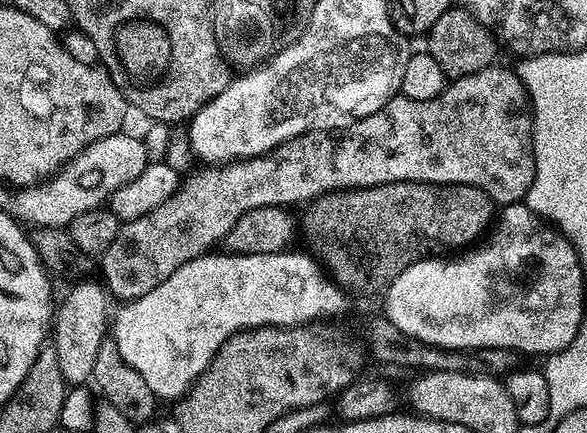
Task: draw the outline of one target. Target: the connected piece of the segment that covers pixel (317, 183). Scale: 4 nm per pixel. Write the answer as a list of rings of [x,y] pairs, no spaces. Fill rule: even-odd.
[[[492,64],[481,72],[473,72],[469,76],[454,79],[444,88],[441,96],[437,96],[433,100],[409,100],[402,96],[390,98],[380,110],[357,120],[352,126],[346,127],[342,133],[309,130],[306,134],[299,134],[296,138],[281,143],[280,146],[274,146],[268,154],[258,154],[255,158],[241,158],[223,165],[211,164],[206,168],[199,168],[203,170],[197,171],[196,174],[188,173],[182,179],[177,193],[171,196],[169,200],[165,200],[165,204],[161,204],[161,208],[153,208],[153,212],[149,212],[137,220],[122,223],[117,232],[117,240],[113,240],[113,244],[109,244],[109,248],[101,255],[101,263],[103,262],[101,278],[109,291],[110,297],[112,299],[120,298],[118,301],[126,304],[135,298],[145,296],[145,292],[153,292],[153,288],[157,288],[157,284],[169,280],[169,276],[173,276],[173,272],[177,272],[177,268],[181,268],[181,264],[189,264],[189,260],[214,251],[218,247],[215,245],[218,242],[222,243],[230,234],[233,224],[237,224],[237,220],[241,220],[241,216],[245,216],[245,212],[253,212],[253,208],[265,208],[266,206],[295,208],[298,202],[312,201],[311,203],[314,203],[323,195],[333,194],[336,190],[359,190],[362,186],[376,186],[377,184],[389,184],[390,182],[432,182],[438,186],[452,186],[453,184],[476,186],[481,188],[481,192],[488,194],[491,201],[496,204],[523,202],[533,184],[533,176],[535,175],[535,153],[533,152],[533,140],[531,139],[531,104],[527,97],[527,90],[519,79],[518,73],[514,69],[506,70],[505,67],[499,65]]]

